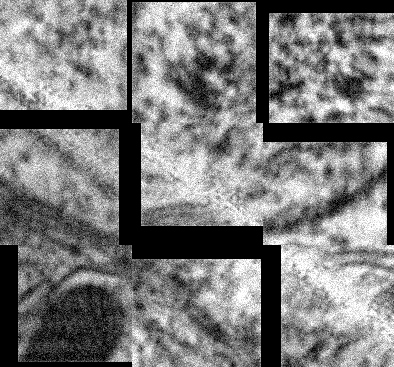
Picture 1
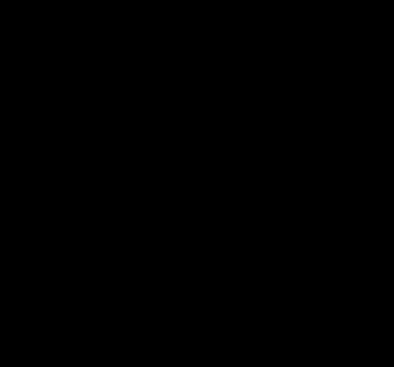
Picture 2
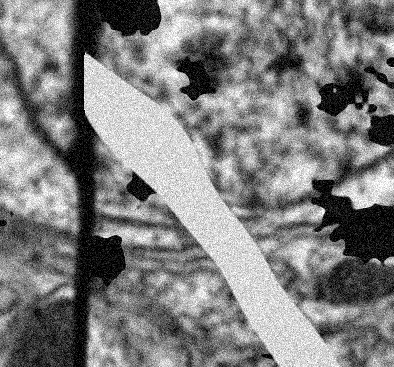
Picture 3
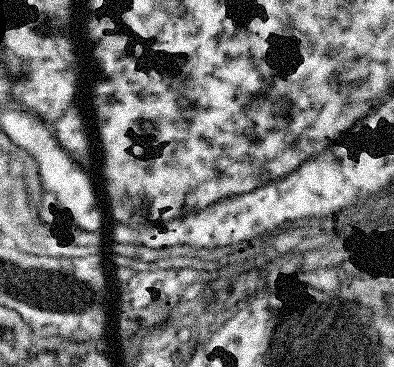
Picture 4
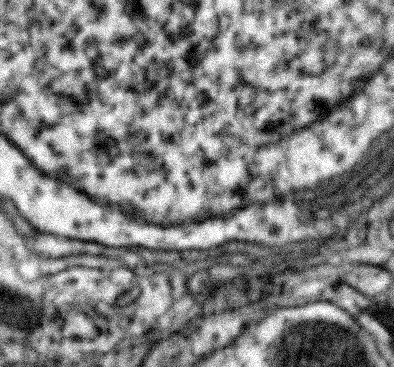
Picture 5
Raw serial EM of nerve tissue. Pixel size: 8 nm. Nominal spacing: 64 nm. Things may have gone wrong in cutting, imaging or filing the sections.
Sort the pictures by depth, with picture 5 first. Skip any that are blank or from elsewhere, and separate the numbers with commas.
5, 1, 3, 4

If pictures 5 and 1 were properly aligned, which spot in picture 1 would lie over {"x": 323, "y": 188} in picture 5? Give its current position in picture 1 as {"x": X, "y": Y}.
{"x": 32, "y": 199}

